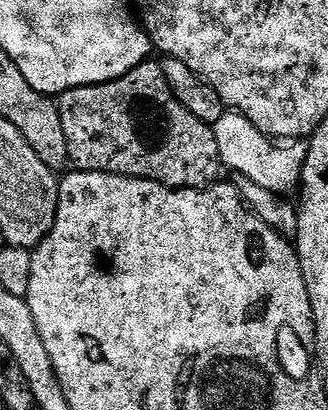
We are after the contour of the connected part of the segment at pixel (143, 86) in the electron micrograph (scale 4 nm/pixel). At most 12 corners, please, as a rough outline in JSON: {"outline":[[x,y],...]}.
{"outline":[[161,61],[57,95],[77,169],[201,190],[213,129]]}

